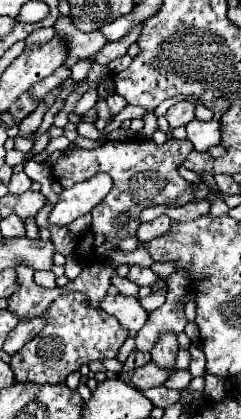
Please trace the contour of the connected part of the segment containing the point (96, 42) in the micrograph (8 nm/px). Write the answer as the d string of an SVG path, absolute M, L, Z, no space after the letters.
M69 17L57 19L57 37L63 39L63 43L67 45L69 57L77 57L77 59L89 59L107 43L99 31L83 33L83 31L75 29L71 25Z

